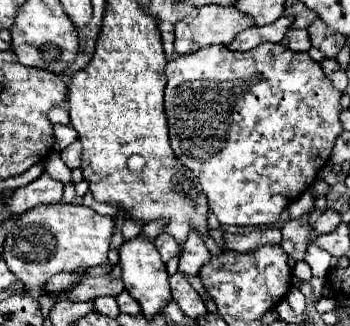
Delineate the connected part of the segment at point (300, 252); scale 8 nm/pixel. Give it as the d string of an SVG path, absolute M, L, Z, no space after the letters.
M308 215L300 219L290 219L282 227L282 249L294 259L302 261L306 255L306 247L310 243L310 225L308 225Z

